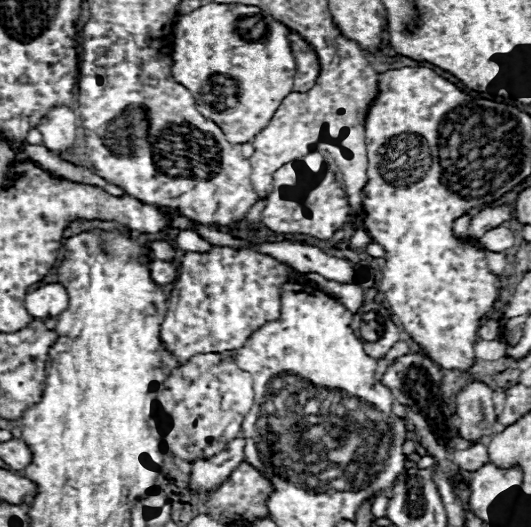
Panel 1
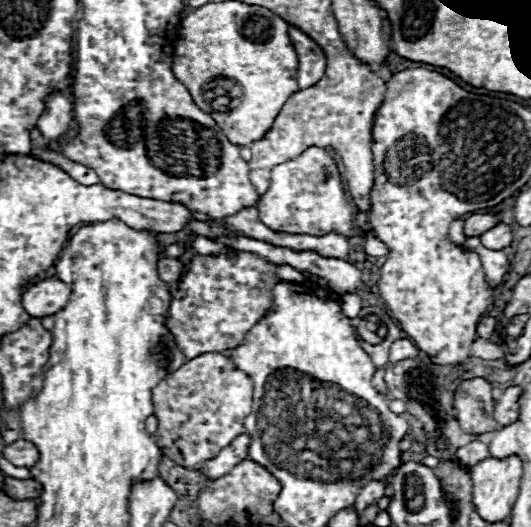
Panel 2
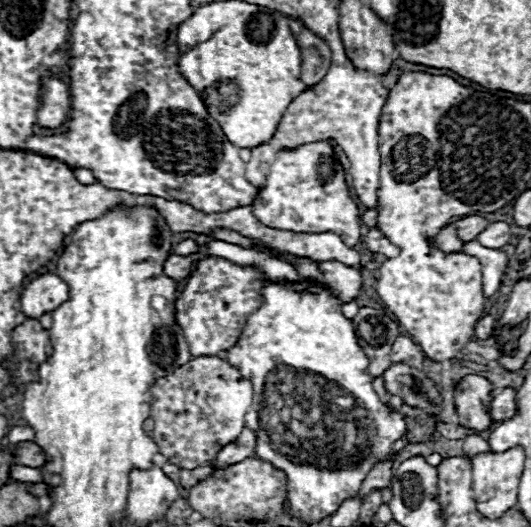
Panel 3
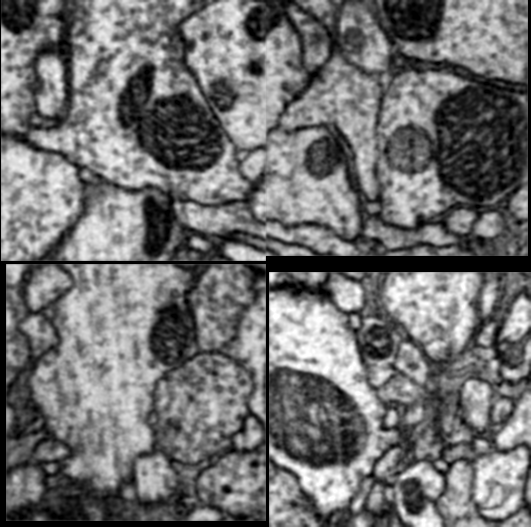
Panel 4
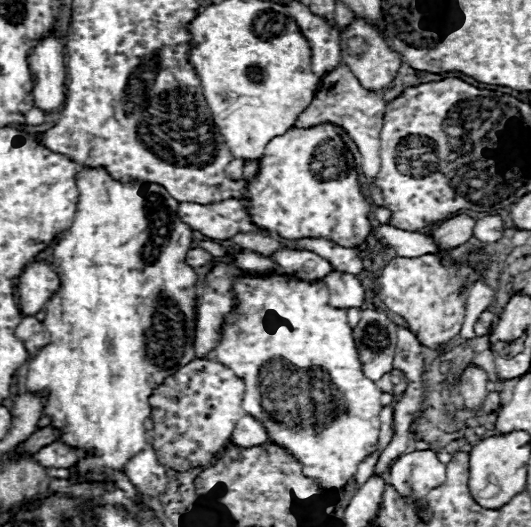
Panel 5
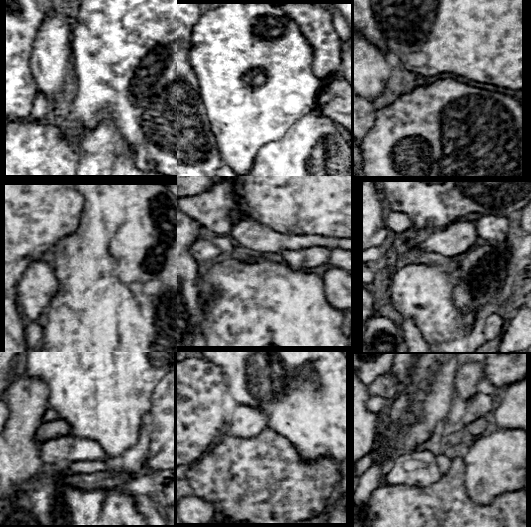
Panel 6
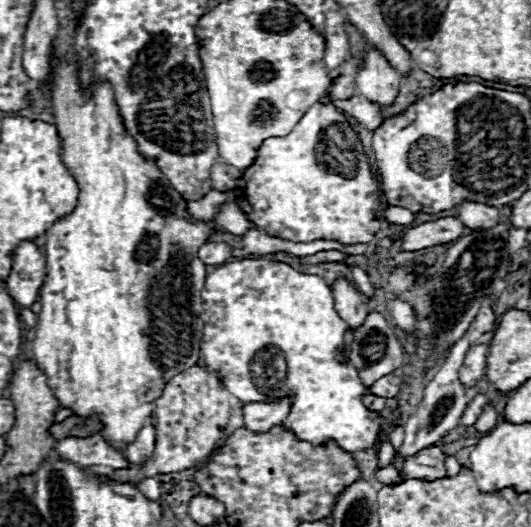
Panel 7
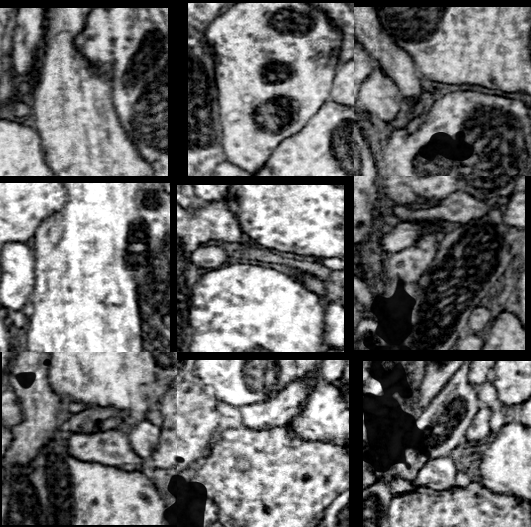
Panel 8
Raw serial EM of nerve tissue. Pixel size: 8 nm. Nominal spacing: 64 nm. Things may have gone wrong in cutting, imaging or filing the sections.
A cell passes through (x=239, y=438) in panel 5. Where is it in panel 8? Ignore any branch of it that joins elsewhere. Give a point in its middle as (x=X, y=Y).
(x=267, y=416)

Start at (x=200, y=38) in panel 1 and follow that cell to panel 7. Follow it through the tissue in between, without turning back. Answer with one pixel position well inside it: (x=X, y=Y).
(x=256, y=49)

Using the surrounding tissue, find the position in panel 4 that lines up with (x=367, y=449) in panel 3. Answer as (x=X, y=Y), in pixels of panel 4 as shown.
(x=370, y=457)

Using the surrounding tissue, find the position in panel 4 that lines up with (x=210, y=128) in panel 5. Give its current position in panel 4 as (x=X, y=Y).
(x=210, y=125)

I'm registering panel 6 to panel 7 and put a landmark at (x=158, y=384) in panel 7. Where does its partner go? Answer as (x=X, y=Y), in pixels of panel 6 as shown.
(x=154, y=381)

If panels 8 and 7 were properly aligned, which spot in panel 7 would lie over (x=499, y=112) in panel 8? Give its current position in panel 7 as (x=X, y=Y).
(x=499, y=106)

